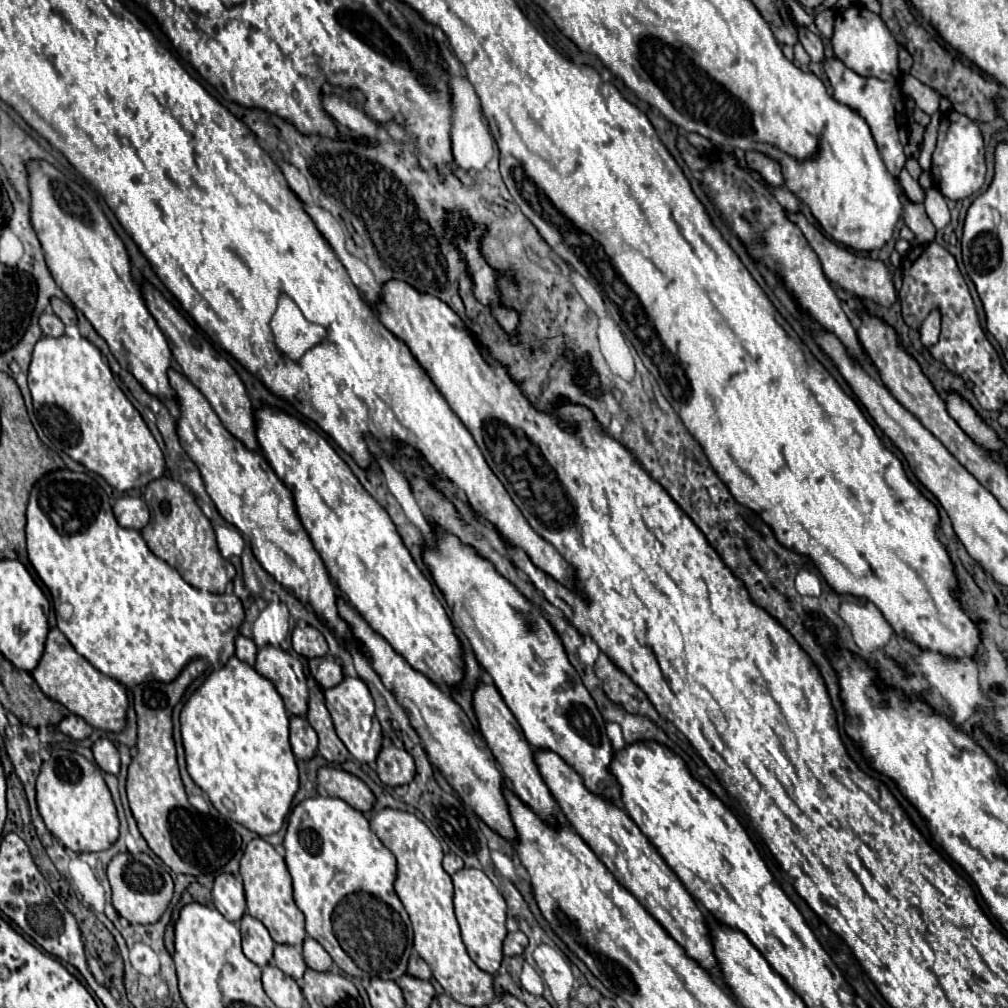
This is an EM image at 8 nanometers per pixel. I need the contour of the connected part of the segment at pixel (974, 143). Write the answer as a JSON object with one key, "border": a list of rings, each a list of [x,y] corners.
{"border":[[[949,111],[941,117],[937,149],[933,151],[931,177],[933,185],[943,193],[943,197],[953,201],[965,199],[981,189],[985,181],[985,149],[981,131],[969,117],[957,111]]]}

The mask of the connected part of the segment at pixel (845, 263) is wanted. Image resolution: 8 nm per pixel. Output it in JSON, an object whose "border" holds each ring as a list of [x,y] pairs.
{"border":[[[789,213],[789,219],[793,219],[793,223],[797,223],[797,225],[801,227],[805,239],[809,241],[809,245],[813,247],[813,251],[819,255],[821,265],[823,265],[823,271],[825,271],[825,275],[827,275],[829,281],[839,283],[845,291],[853,291],[853,293],[857,293],[857,295],[863,297],[863,299],[875,301],[877,305],[891,307],[891,305],[895,303],[897,293],[895,293],[895,285],[893,285],[893,271],[891,271],[883,261],[857,255],[855,251],[849,251],[847,247],[835,243],[833,239],[827,239],[817,227],[813,227],[813,225],[803,217],[803,213]]]}

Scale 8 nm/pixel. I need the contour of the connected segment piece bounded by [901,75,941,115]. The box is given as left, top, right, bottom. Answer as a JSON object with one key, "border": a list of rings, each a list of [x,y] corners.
{"border":[[[903,75],[901,91],[903,91],[903,95],[911,97],[917,103],[917,107],[921,111],[925,111],[927,115],[933,115],[939,109],[941,95],[911,75]]]}

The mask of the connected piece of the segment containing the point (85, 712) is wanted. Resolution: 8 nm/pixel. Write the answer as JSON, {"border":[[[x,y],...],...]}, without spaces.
{"border":[[[57,629],[49,631],[45,653],[39,661],[39,667],[31,675],[49,699],[65,705],[73,715],[83,717],[91,727],[111,733],[121,733],[125,729],[127,703],[129,703],[125,687],[119,681],[101,675],[85,657],[81,657],[73,649],[73,645],[61,631]]]}

